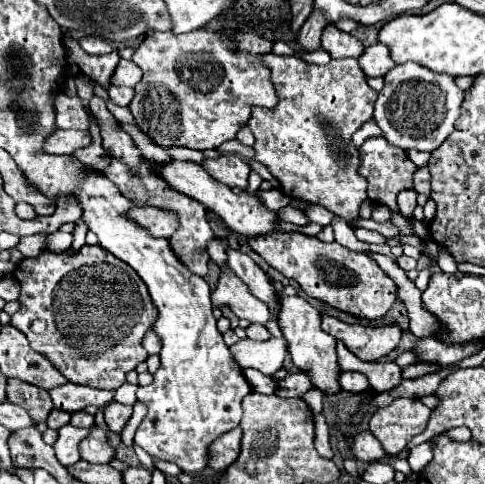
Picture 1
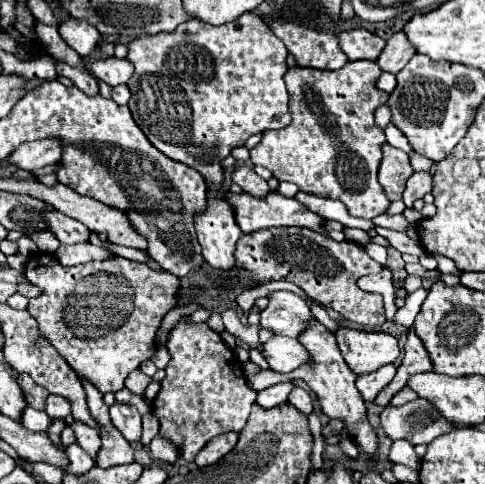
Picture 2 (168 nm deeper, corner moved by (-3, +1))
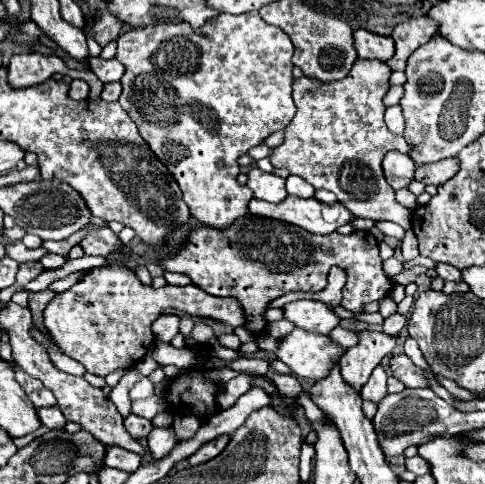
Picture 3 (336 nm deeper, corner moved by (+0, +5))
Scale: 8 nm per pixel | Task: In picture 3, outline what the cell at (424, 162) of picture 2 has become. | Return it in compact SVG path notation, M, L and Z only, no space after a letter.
M357 60L347 80L335 84L319 84L319 80L307 80L305 76L297 78L293 82L297 114L285 128L285 142L273 148L269 160L275 168L287 168L315 188L331 190L357 218L389 220L409 230L411 212L395 200L395 192L381 170L381 160L389 150L409 152L405 138L391 134L383 122L383 96L389 90L389 76L391 68L387 64Z

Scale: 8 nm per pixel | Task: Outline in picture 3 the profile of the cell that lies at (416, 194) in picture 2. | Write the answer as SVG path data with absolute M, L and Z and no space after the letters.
M447 158L447 160L439 160L435 164L425 164L419 166L415 170L415 180L423 182L423 184L443 184L445 180L451 180L455 174L459 172L459 158Z

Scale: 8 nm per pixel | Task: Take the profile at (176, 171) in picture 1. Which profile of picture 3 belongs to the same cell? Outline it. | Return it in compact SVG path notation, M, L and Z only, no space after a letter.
M287 196L283 204L271 204L253 198L249 204L249 212L295 224L313 234L331 234L339 226L355 220L355 216L341 202L329 206L319 202L317 198L299 198L299 196Z

